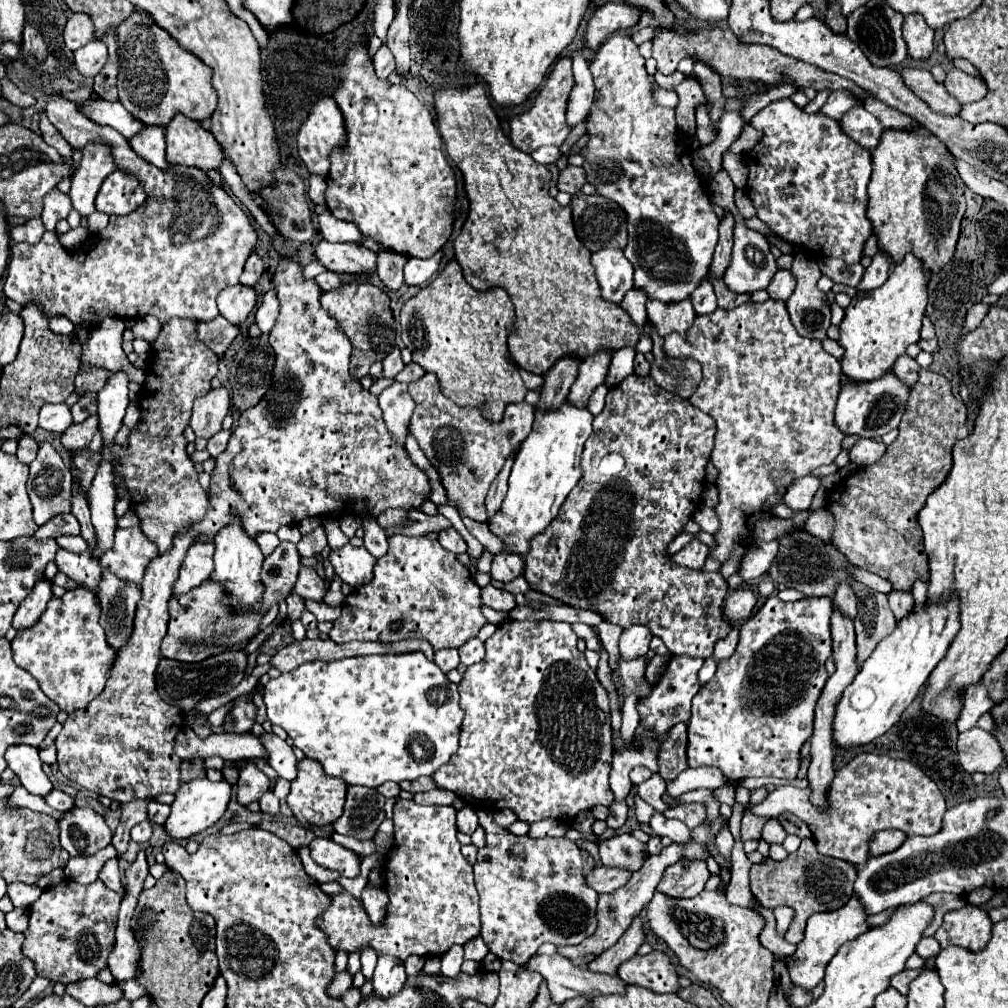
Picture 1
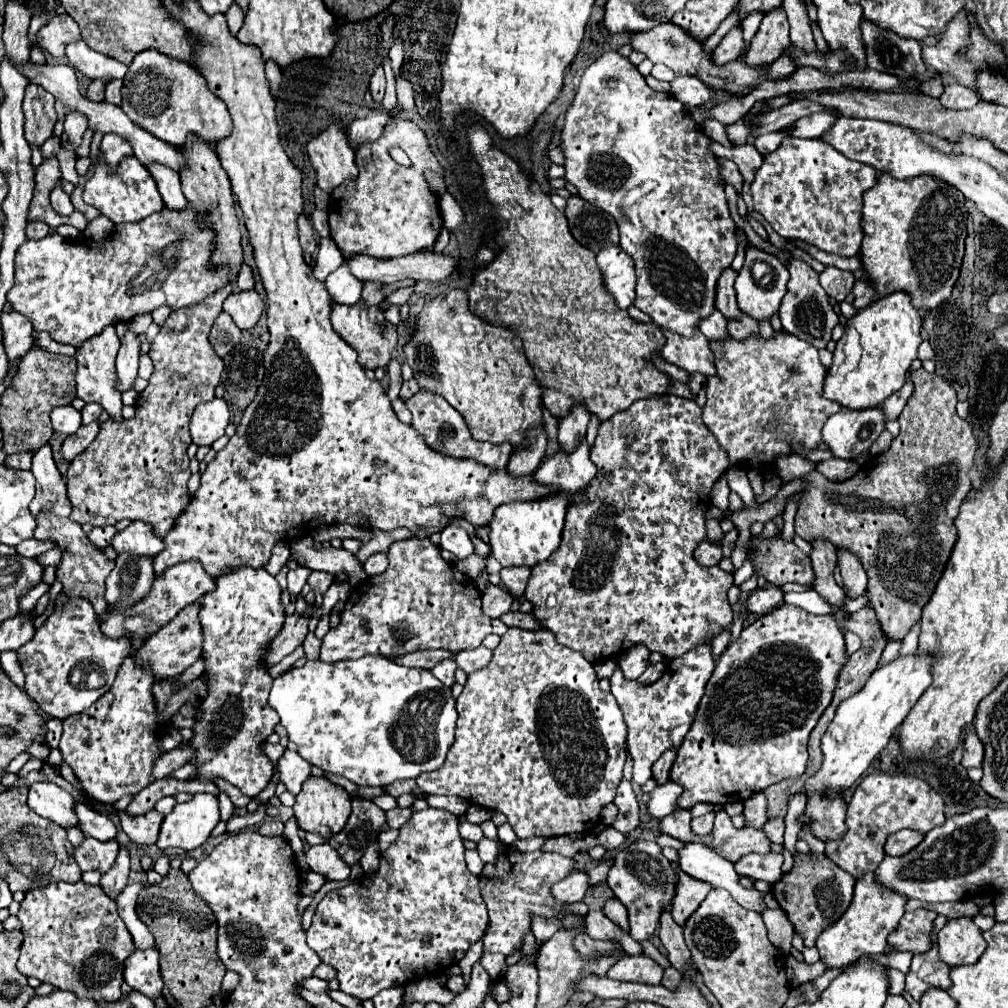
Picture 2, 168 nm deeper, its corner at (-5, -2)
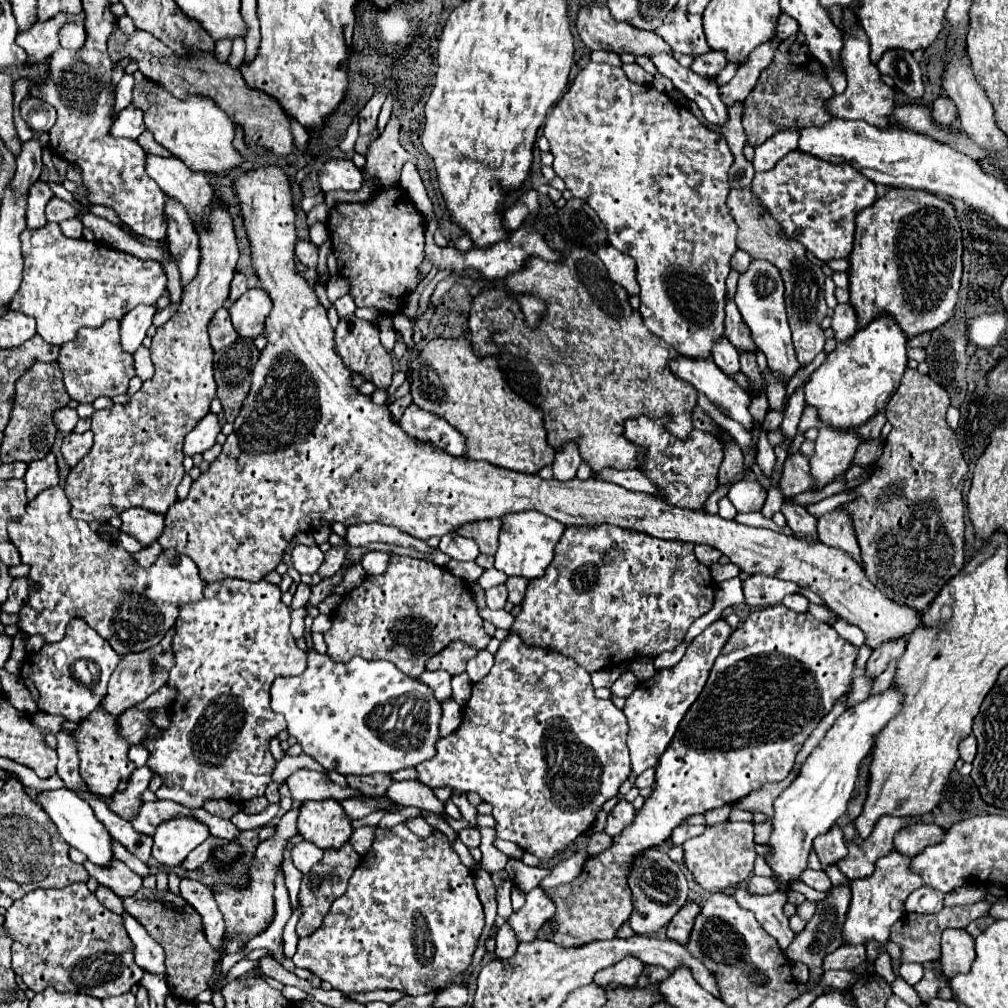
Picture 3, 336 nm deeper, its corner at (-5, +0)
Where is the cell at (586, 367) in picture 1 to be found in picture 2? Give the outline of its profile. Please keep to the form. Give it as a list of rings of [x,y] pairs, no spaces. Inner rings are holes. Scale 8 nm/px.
[[[581,403],[571,407],[569,415],[559,421],[557,441],[561,447],[565,447],[565,451],[573,451],[581,443],[589,425],[589,417],[591,417],[589,409],[585,409],[585,403]]]

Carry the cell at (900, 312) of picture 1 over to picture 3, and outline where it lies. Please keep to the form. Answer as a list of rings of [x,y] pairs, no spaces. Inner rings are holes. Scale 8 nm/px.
[[[881,315],[867,327],[859,329],[847,343],[839,343],[837,349],[827,355],[825,363],[809,375],[803,385],[805,405],[817,409],[821,423],[831,429],[855,429],[865,425],[885,407],[889,397],[895,393],[905,367],[907,335],[889,315]]]

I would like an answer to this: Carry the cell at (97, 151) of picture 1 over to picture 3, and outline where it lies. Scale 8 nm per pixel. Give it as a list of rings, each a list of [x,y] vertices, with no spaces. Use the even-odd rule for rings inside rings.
[[[127,105],[127,107],[115,117],[113,127],[111,127],[111,135],[113,135],[113,137],[137,139],[143,131],[145,131],[143,113],[141,113],[141,109],[137,109],[135,105]]]

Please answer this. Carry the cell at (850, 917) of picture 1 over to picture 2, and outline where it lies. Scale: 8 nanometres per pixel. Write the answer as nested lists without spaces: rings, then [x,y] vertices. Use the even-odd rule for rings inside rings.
[[[873,873],[857,879],[855,895],[849,909],[841,915],[837,923],[829,925],[817,937],[815,947],[819,949],[821,961],[827,965],[827,969],[841,969],[843,965],[855,961],[861,953],[883,953],[887,947],[887,935],[897,927],[901,915],[905,913],[905,903],[907,897],[879,887],[873,879]]]

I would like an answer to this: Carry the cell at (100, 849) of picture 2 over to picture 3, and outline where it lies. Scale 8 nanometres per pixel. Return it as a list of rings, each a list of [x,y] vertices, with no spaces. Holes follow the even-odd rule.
[[[117,859],[111,863],[111,867],[97,867],[91,861],[85,861],[83,865],[85,865],[87,873],[97,879],[99,885],[111,889],[121,899],[133,897],[141,889],[141,877]]]

